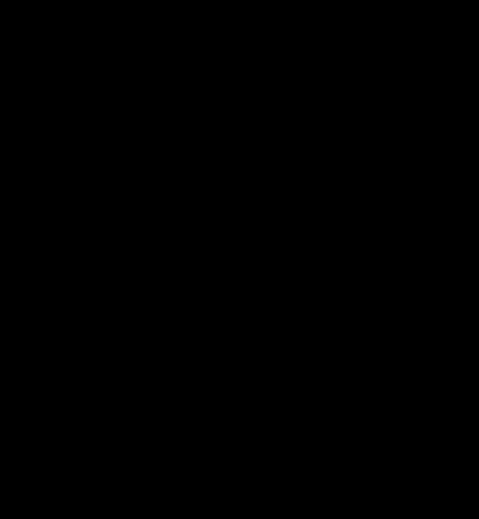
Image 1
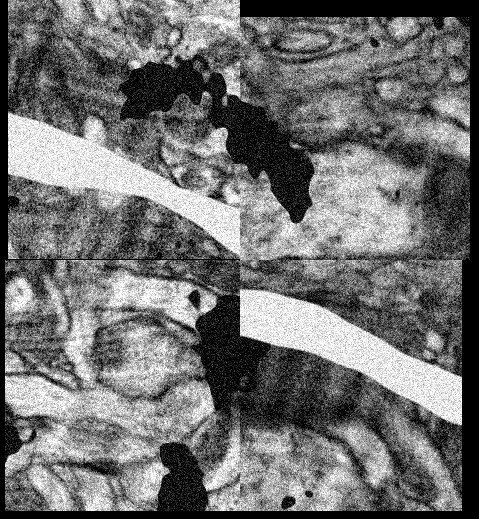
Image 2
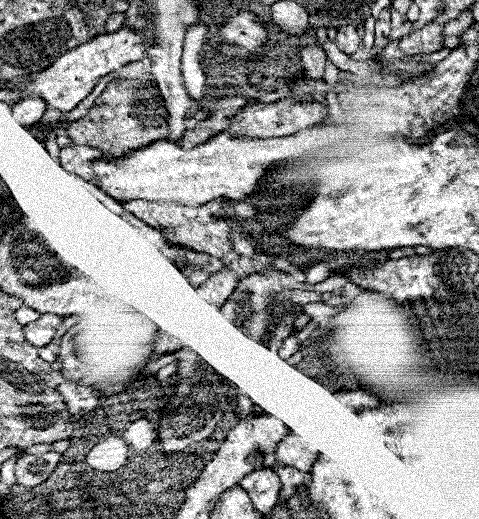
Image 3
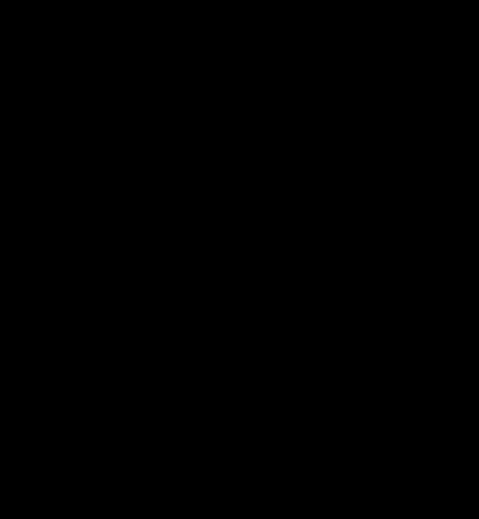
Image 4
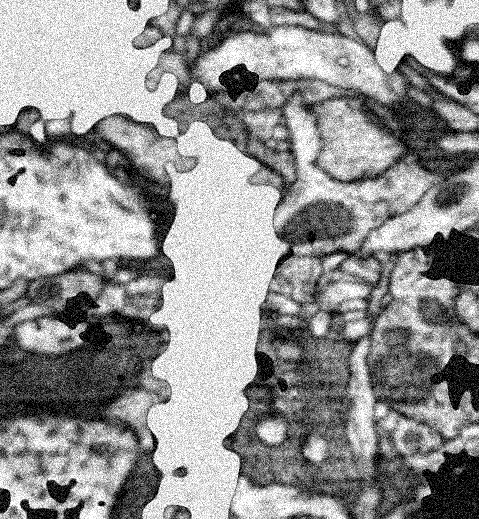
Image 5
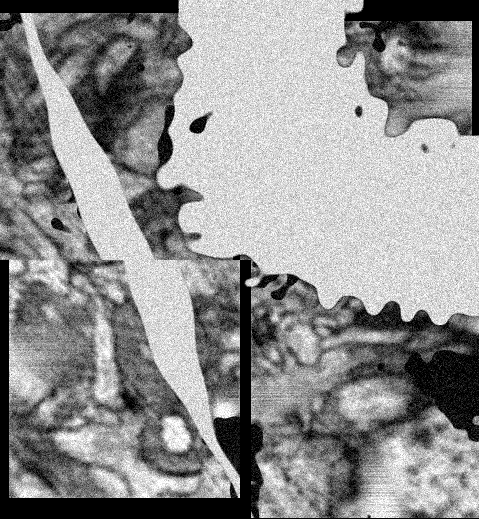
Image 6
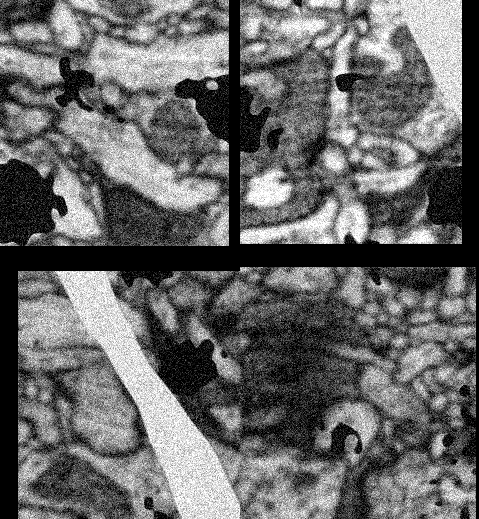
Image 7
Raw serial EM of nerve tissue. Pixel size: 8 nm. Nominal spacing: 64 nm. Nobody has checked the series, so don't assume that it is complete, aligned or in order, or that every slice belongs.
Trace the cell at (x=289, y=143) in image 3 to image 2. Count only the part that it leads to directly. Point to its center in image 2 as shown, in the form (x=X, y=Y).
(x=34, y=398)

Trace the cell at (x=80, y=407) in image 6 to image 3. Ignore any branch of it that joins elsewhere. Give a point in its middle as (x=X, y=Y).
(x=31, y=470)

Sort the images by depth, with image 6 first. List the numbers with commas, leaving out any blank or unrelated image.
6, 7, 5, 2, 3

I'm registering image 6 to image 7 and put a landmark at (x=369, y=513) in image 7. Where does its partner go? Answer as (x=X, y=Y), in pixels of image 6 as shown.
(x=339, y=487)

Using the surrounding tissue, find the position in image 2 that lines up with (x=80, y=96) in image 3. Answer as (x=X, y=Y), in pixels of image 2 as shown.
(x=189, y=324)

